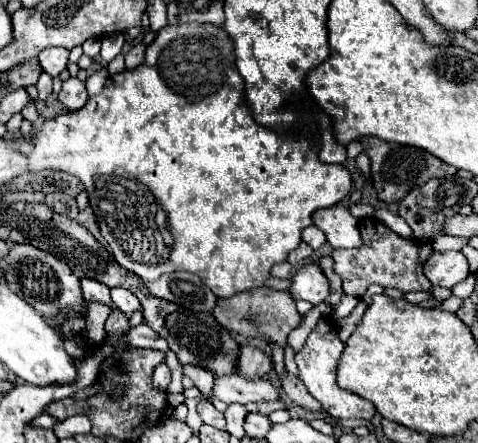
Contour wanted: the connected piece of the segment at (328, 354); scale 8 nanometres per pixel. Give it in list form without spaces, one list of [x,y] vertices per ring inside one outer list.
[[[322,318],[316,328],[310,332],[304,348],[296,354],[296,364],[298,364],[298,376],[300,380],[304,382],[304,386],[308,388],[308,392],[324,406],[326,412],[330,412],[330,416],[334,418],[358,418],[358,420],[366,420],[366,422],[372,422],[374,414],[376,414],[376,408],[360,398],[360,396],[354,396],[352,392],[346,392],[338,386],[336,382],[336,372],[338,372],[338,360],[344,352],[344,342],[338,338],[338,330],[336,330],[336,324],[332,318]]]

